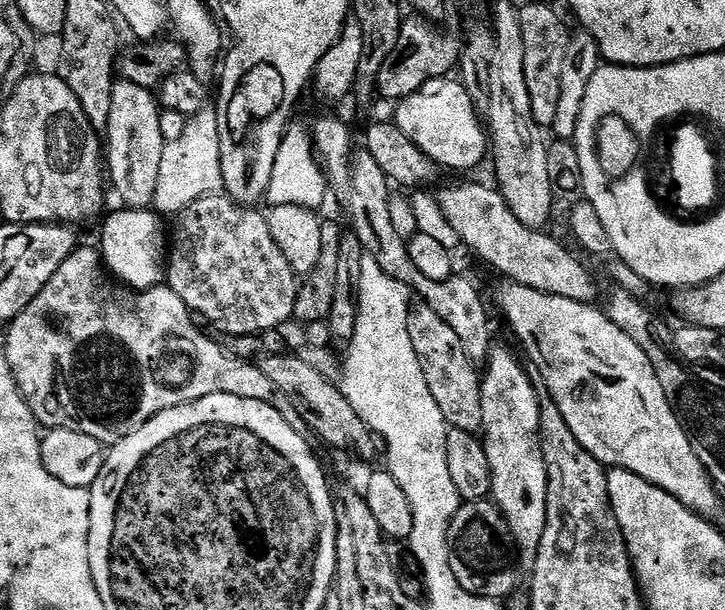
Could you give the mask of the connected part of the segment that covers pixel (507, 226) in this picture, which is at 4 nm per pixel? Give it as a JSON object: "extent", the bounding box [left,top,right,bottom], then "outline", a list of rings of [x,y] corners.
{"extent":[435,184,597,304],"outline":[[[456,184],[453,188],[444,188],[441,192],[435,193],[436,203],[440,205],[442,214],[446,214],[446,222],[450,222],[450,226],[454,226],[454,231],[458,233],[461,245],[466,249],[473,248],[476,251],[476,256],[480,260],[485,260],[490,267],[496,272],[501,272],[499,275],[505,280],[513,280],[516,284],[522,286],[530,286],[530,290],[538,290],[542,294],[554,294],[558,298],[570,298],[574,302],[582,302],[583,304],[593,303],[597,298],[596,296],[596,280],[588,273],[587,268],[574,256],[568,248],[563,248],[558,241],[552,236],[547,236],[547,231],[537,230],[535,228],[528,228],[522,222],[518,222],[518,218],[514,218],[514,214],[510,210],[510,206],[506,206],[506,202],[502,198],[502,194],[495,187],[489,186],[487,188],[484,184]]]}

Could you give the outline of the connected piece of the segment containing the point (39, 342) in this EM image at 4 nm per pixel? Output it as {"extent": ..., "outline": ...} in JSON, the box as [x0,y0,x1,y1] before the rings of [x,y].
{"extent":[6,246,318,446],"outline":[[[77,246],[70,254],[70,258],[66,258],[66,262],[62,262],[62,266],[58,266],[54,278],[50,278],[50,282],[46,282],[46,286],[42,286],[42,294],[38,294],[38,298],[34,298],[34,302],[30,302],[30,306],[26,306],[26,310],[22,310],[22,314],[18,314],[18,318],[14,318],[12,323],[7,325],[6,358],[10,362],[10,370],[14,374],[18,390],[30,406],[36,423],[48,430],[65,428],[82,434],[90,434],[90,438],[94,438],[100,444],[111,446],[117,444],[122,438],[126,438],[135,428],[140,428],[146,422],[150,422],[150,418],[162,414],[162,410],[170,410],[174,406],[189,404],[198,398],[210,398],[210,394],[234,394],[234,398],[250,398],[270,406],[271,409],[282,415],[286,423],[294,426],[294,430],[298,430],[298,434],[302,434],[302,438],[307,444],[315,445],[318,440],[317,434],[302,418],[293,398],[263,373],[259,363],[239,360],[226,354],[226,350],[222,350],[222,346],[218,346],[211,335],[208,337],[206,333],[200,332],[200,328],[195,322],[197,323],[193,313],[189,312],[186,302],[182,302],[182,298],[178,298],[178,294],[174,294],[172,288],[167,286],[143,290],[129,288],[113,279],[95,247]]]}

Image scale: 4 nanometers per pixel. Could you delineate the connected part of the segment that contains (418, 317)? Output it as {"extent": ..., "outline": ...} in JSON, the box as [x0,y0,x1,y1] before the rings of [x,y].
{"extent":[408,302,482,433],"outline":[[[423,302],[409,307],[408,329],[410,342],[414,342],[414,354],[418,354],[422,374],[426,374],[426,386],[430,386],[430,394],[434,394],[434,402],[438,402],[438,410],[442,410],[449,428],[479,433],[482,429],[482,376],[477,365],[466,358],[466,350],[462,350],[462,342],[458,342],[454,330]]]}

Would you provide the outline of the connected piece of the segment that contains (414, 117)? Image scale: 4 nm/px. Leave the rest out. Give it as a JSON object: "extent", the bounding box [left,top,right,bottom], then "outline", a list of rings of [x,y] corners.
{"extent":[394,78,490,172],"outline":[[[441,78],[426,82],[426,86],[422,86],[422,90],[418,90],[414,95],[406,97],[395,105],[396,117],[394,123],[398,130],[402,130],[402,134],[406,134],[406,138],[410,138],[410,142],[414,142],[414,146],[418,146],[418,150],[422,150],[422,154],[426,154],[426,158],[430,158],[441,169],[453,168],[456,172],[468,172],[471,168],[476,168],[483,162],[484,156],[490,152],[490,136],[486,131],[485,121],[476,113],[476,104],[473,93],[464,87],[459,79]]]}

